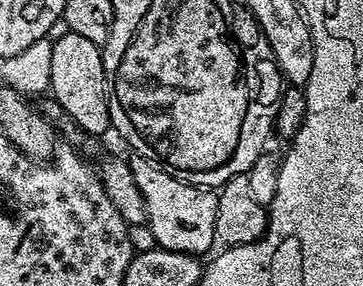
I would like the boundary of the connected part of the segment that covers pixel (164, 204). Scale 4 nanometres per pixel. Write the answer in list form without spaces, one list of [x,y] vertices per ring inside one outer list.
[[[142,155],[128,156],[131,177],[135,177],[135,185],[139,185],[139,193],[143,193],[143,205],[147,205],[147,217],[151,233],[158,247],[168,251],[178,251],[198,257],[214,245],[216,235],[216,207],[218,196],[204,187],[193,187],[189,183],[171,177],[159,165],[147,161]]]

